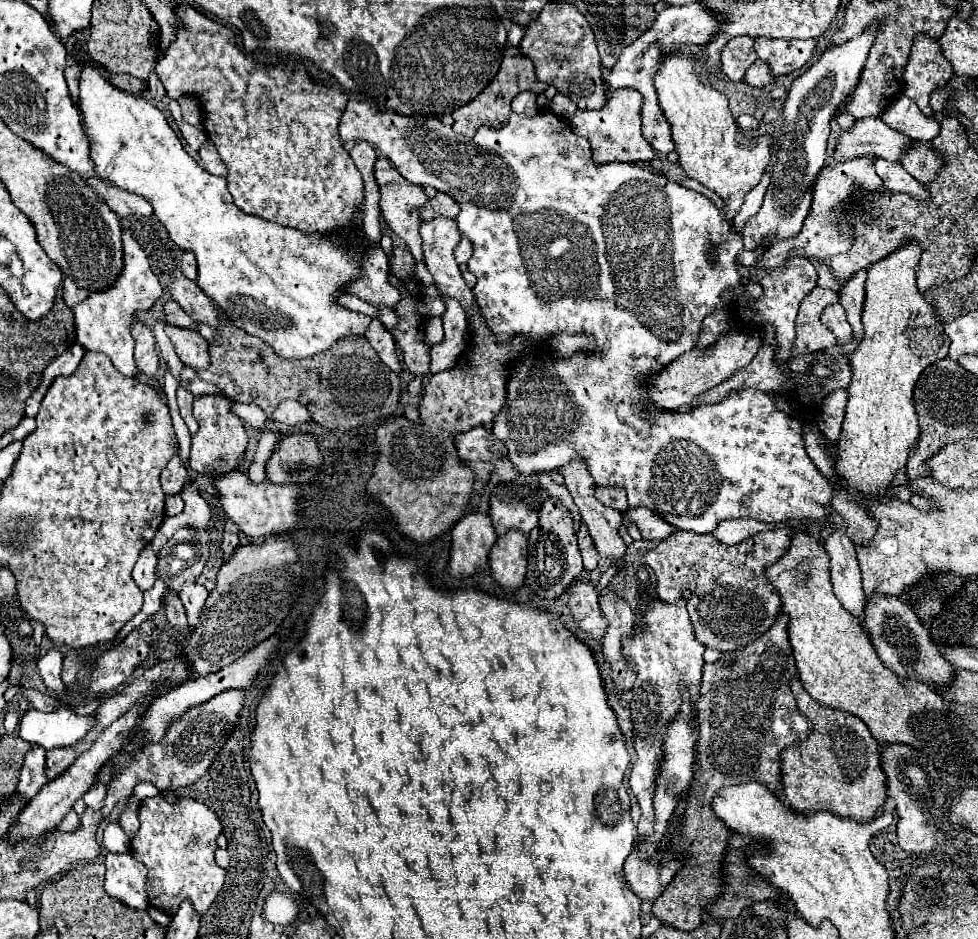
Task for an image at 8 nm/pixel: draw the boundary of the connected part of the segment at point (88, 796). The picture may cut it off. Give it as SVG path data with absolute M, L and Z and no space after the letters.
M98 785L98 787L92 787L92 789L88 789L86 793L84 793L84 803L90 807L90 809L94 809L94 811L100 811L102 807L104 807L104 785Z

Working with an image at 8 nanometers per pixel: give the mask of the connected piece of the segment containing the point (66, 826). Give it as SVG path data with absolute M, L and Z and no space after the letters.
M70 811L64 819L62 819L62 823L60 823L60 831L74 831L74 829L78 829L80 827L80 817L74 813L74 811Z

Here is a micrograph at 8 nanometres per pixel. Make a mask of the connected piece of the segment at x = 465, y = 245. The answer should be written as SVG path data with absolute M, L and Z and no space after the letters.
M460 241L458 243L458 247L456 247L456 251L454 251L454 257L456 257L456 263L466 263L470 257L472 257L472 243L470 241Z

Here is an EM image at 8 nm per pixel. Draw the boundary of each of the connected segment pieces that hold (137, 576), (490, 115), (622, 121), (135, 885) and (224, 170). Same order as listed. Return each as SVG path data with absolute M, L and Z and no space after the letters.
M148 545L140 553L140 557L134 565L134 571L132 571L132 579L142 591L146 591L154 585L154 569L156 569L156 553L154 553L152 545Z
M514 55L514 57L504 57L500 71L496 73L494 81L488 83L488 87L484 89L484 93L480 93L480 97L476 97L476 101L470 101L468 105L456 109L452 113L454 117L454 131L462 133L466 137L472 137L480 127L490 127L490 129L498 129L508 121L510 115L510 101L522 93L522 91L532 91L532 93L542 93L546 91L546 83L538 81L534 75L534 67L532 61L524 55Z
M610 89L606 105L598 111L578 109L570 119L576 135L586 137L592 147L592 157L598 163L610 161L652 161L656 157L652 145L642 137L642 95L636 89Z
M130 853L112 855L104 859L106 865L106 893L130 909L148 909L146 897L146 869Z
M206 139L204 143L202 143L202 147L200 147L200 165L208 171L208 173L212 173L212 175L220 175L220 177L226 177L228 175L228 167L226 167L226 163L222 161L222 157L218 155L218 151L216 151L216 147L214 147L214 143L210 141L210 139Z

